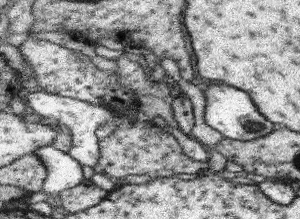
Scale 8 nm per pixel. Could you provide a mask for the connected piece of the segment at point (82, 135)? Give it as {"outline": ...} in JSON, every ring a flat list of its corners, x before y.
{"outline":[[23,88,19,95,27,101,27,105,37,114,44,118,56,119,57,122,64,124,69,129,71,145,66,152,69,157,76,159,82,166,93,168,99,165,101,147,99,146,99,140,96,138,96,129,117,118,117,115,111,109,103,105,94,105,81,99,56,95,44,90,30,92,28,88]]}

